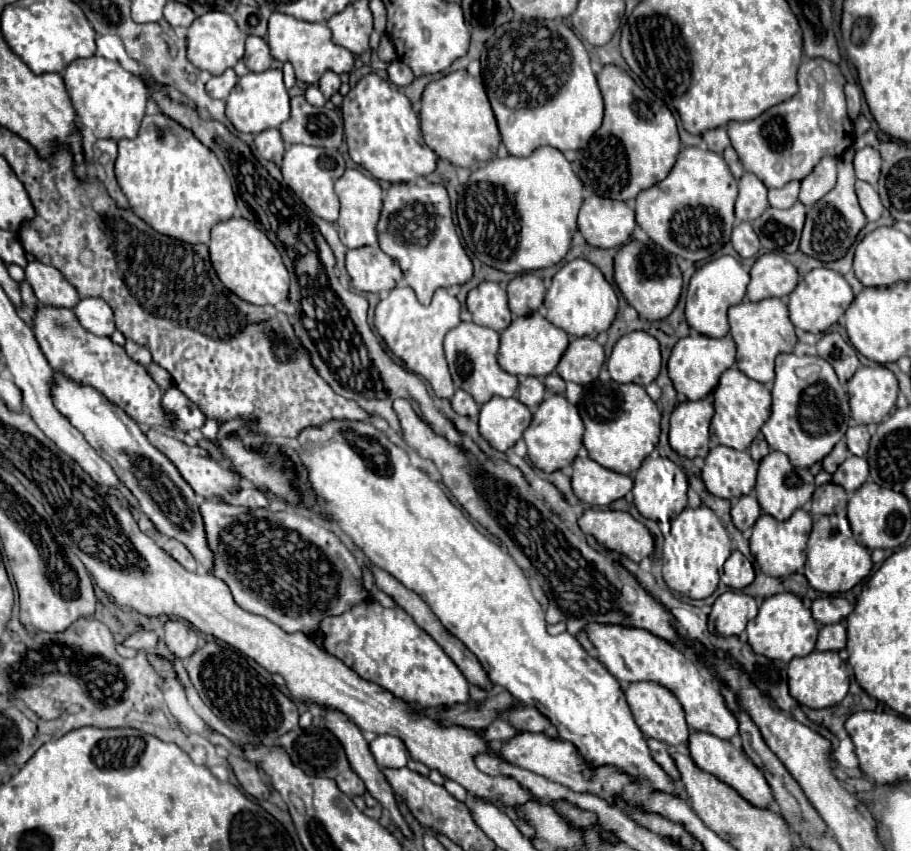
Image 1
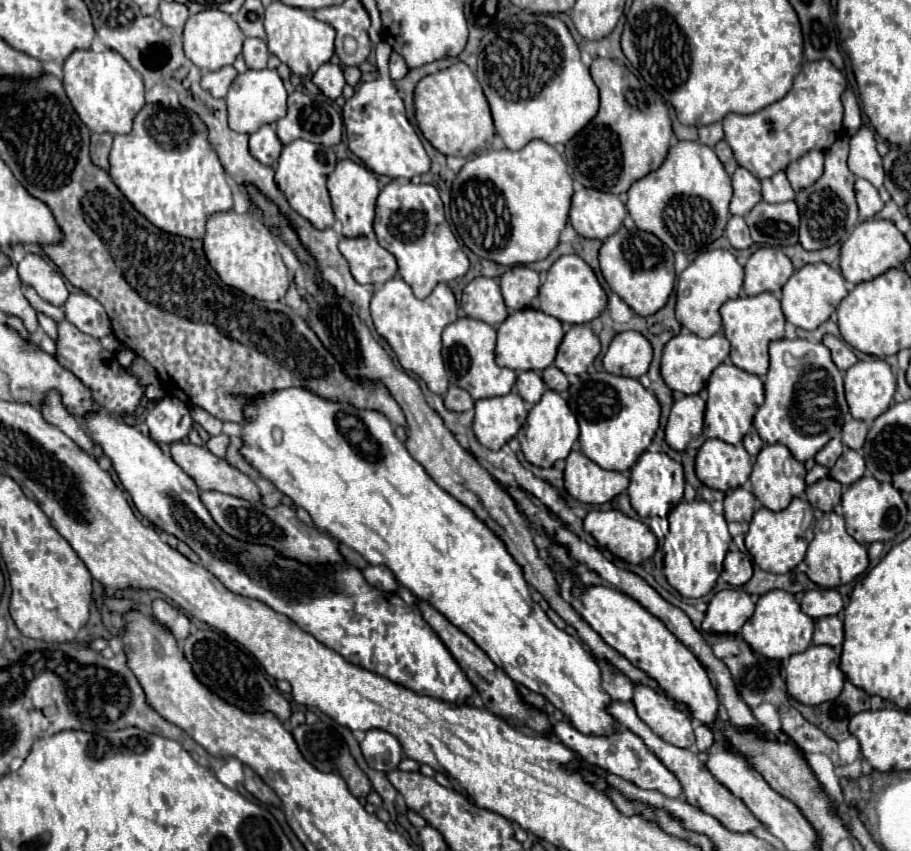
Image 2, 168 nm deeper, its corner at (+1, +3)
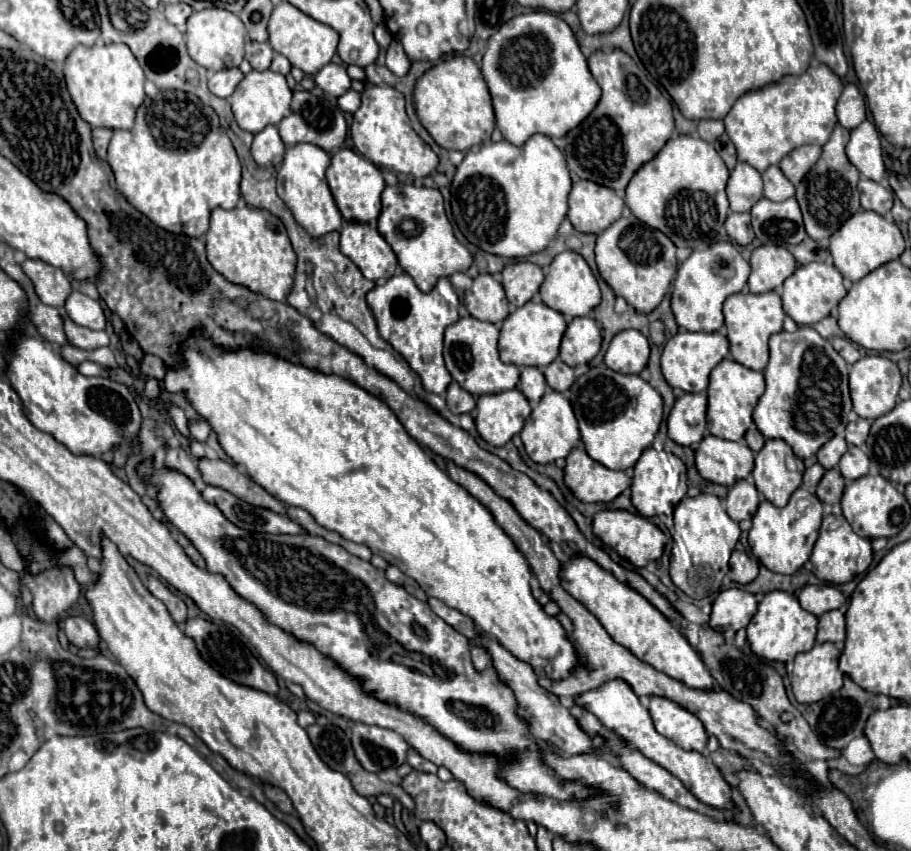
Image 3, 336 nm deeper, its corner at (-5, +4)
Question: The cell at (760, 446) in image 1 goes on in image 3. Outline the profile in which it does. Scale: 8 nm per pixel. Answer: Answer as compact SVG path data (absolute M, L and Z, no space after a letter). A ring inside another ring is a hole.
M752 425L748 431L746 431L746 443L748 443L748 447L754 451L754 453L758 453L762 447L764 447L764 435L760 435L760 431Z

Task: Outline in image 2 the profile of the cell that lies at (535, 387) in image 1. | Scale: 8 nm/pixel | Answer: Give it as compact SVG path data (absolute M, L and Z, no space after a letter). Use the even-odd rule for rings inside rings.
M518 370L516 372L516 390L530 406L534 406L542 398L542 392L546 390L546 384L544 384L544 380L538 372Z

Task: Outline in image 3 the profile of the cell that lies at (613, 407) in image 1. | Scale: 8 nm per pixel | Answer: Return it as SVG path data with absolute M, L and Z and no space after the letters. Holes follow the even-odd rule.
M606 365L590 367L570 389L570 403L580 423L586 453L608 469L634 467L642 451L648 449L662 423L662 397L640 375L622 375Z

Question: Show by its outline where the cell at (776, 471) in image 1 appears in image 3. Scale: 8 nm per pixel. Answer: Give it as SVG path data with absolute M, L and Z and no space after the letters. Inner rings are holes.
M768 439L756 453L752 477L756 489L776 507L786 507L790 495L802 485L806 467L782 439Z

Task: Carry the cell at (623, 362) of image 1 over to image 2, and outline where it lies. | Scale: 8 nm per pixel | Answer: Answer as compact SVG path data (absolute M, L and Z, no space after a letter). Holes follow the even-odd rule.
M620 332L608 346L602 358L606 372L616 376L640 378L648 372L652 360L652 346L640 332Z

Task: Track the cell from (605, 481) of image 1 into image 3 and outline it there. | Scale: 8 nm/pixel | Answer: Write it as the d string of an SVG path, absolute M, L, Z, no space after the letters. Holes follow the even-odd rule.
M576 447L566 457L564 483L586 503L608 503L624 493L632 479L624 471L612 471L592 457L582 447Z

